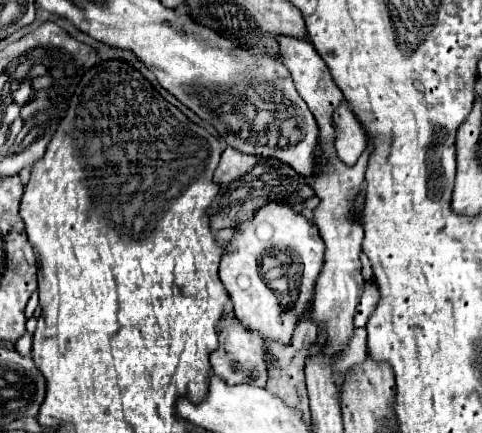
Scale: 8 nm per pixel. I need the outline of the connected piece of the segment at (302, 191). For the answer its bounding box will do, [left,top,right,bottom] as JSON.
[211,147,313,229]

